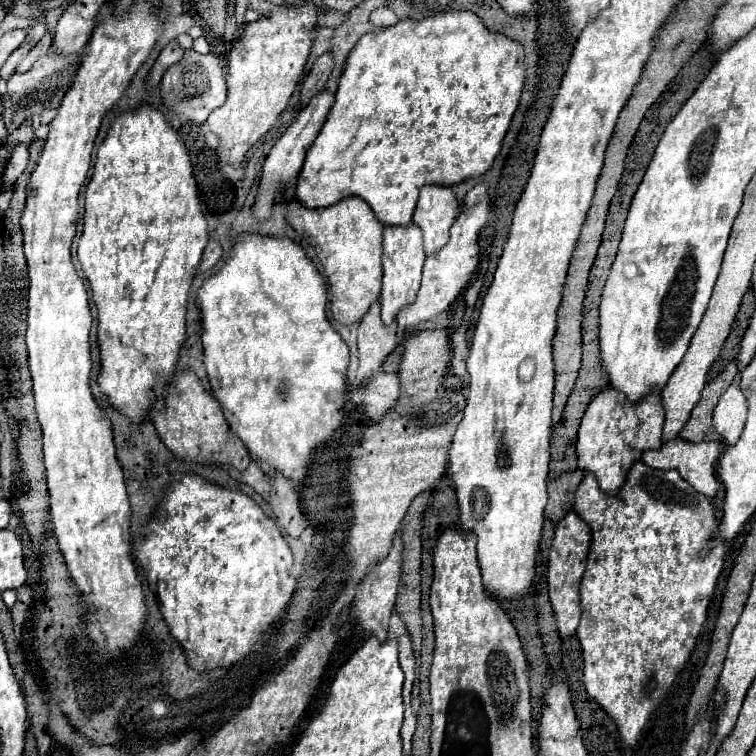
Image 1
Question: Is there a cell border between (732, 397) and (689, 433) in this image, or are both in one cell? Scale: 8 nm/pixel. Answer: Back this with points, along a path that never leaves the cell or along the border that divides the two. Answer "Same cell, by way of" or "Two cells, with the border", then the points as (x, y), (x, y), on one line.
Two cells, with the border (720, 441), (720, 436), (716, 435), (712, 427), (712, 413), (723, 392), (734, 382), (734, 379), (738, 378)

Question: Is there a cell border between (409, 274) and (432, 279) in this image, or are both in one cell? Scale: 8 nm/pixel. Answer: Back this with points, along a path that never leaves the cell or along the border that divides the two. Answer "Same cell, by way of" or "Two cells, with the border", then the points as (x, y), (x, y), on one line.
Two cells, with the border (396, 321), (399, 312), (407, 304), (410, 304), (416, 298), (416, 293), (419, 291), (420, 283), (422, 280), (422, 269), (426, 260), (426, 255)

